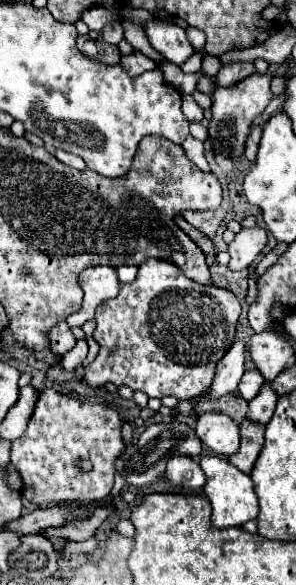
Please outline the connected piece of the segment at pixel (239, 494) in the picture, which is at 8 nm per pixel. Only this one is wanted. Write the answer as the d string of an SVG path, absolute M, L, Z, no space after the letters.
M212 455L204 457L200 461L204 473L206 473L206 485L204 485L204 495L212 503L212 525L218 529L230 529L230 527L240 527L246 521L252 521L258 517L258 497L252 487L250 475L242 473L236 469L228 459Z

